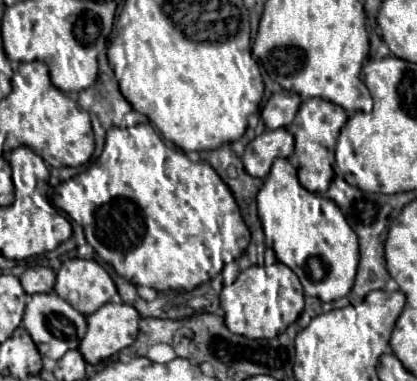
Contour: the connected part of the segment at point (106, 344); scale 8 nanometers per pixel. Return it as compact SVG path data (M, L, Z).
M105 303L87 315L87 333L79 345L85 361L97 365L123 347L129 347L139 333L139 319L139 313L127 303Z

